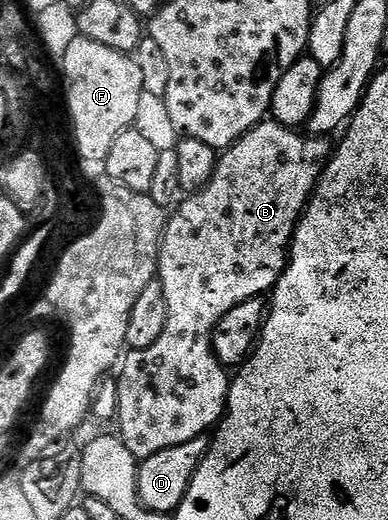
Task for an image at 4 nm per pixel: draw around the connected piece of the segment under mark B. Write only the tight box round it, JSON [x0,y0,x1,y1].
[115,120,335,460]

